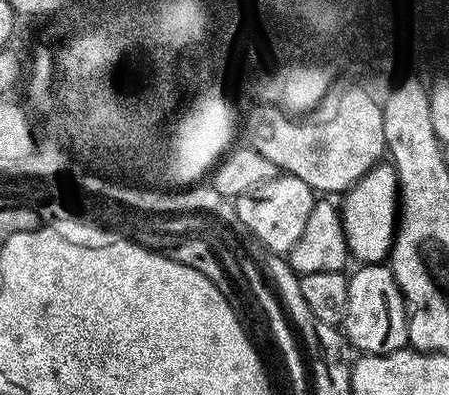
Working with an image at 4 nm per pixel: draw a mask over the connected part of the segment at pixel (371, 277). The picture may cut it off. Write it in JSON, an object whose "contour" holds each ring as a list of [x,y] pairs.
{"contour":[[[361,263],[354,273],[348,274],[347,311],[343,322],[343,332],[350,346],[358,354],[387,355],[409,345],[409,312],[405,309],[405,296],[401,294],[399,283],[393,270],[385,263]]]}

